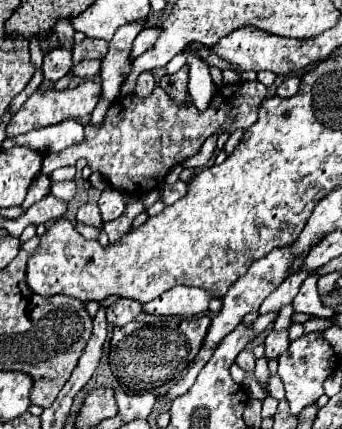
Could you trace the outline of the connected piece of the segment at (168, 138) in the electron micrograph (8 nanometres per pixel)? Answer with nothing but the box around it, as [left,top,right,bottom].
[43,80,267,196]

